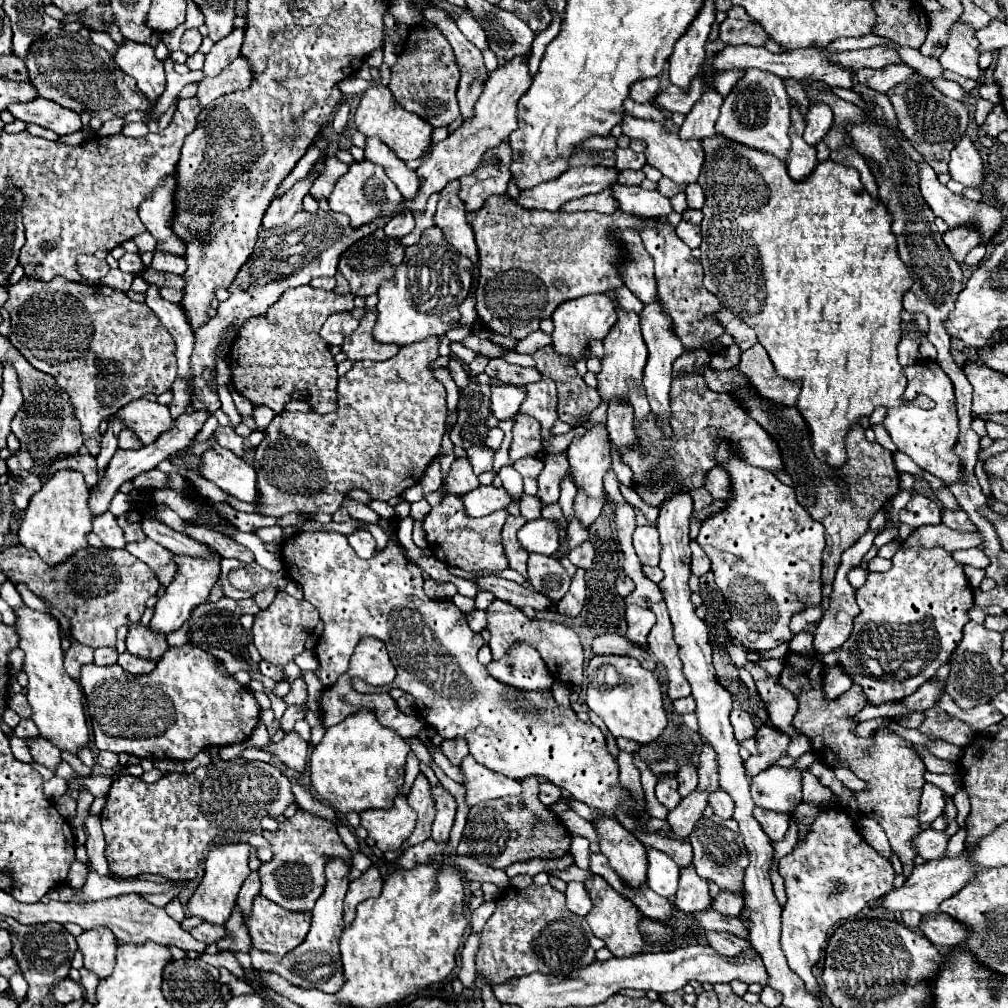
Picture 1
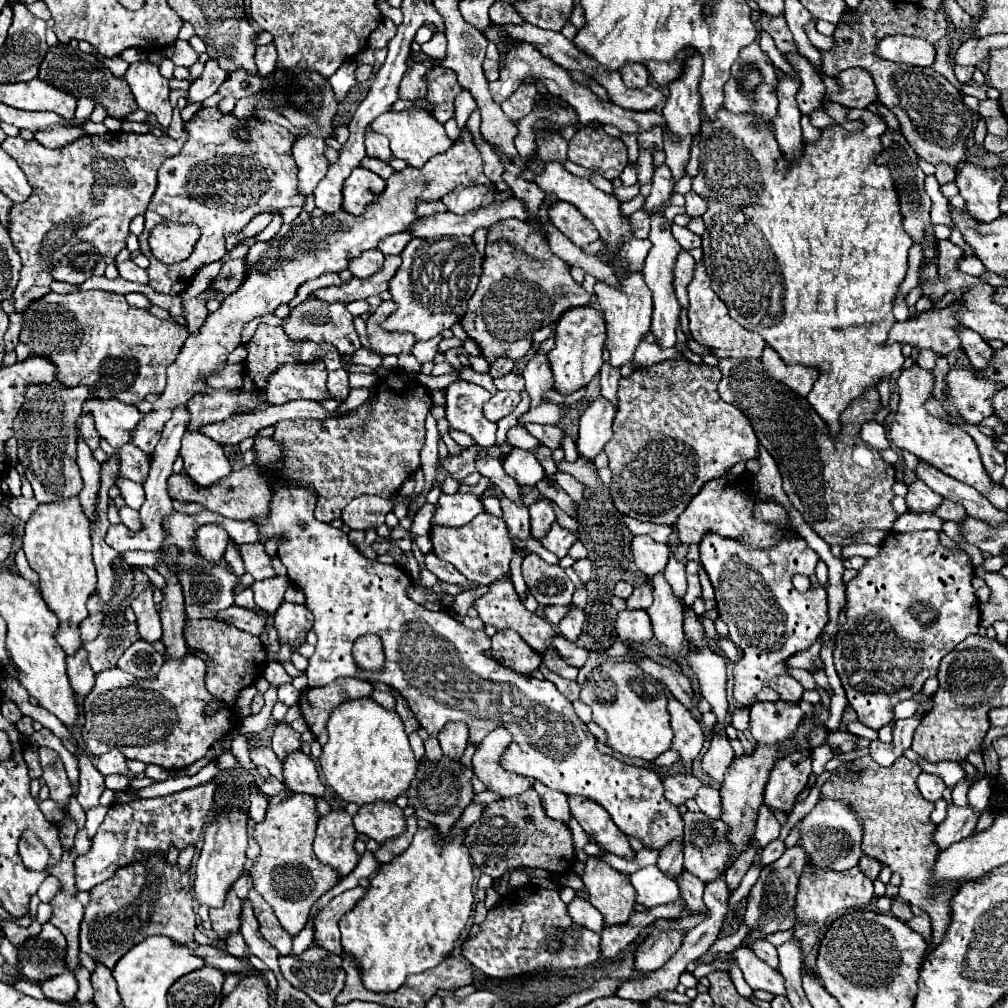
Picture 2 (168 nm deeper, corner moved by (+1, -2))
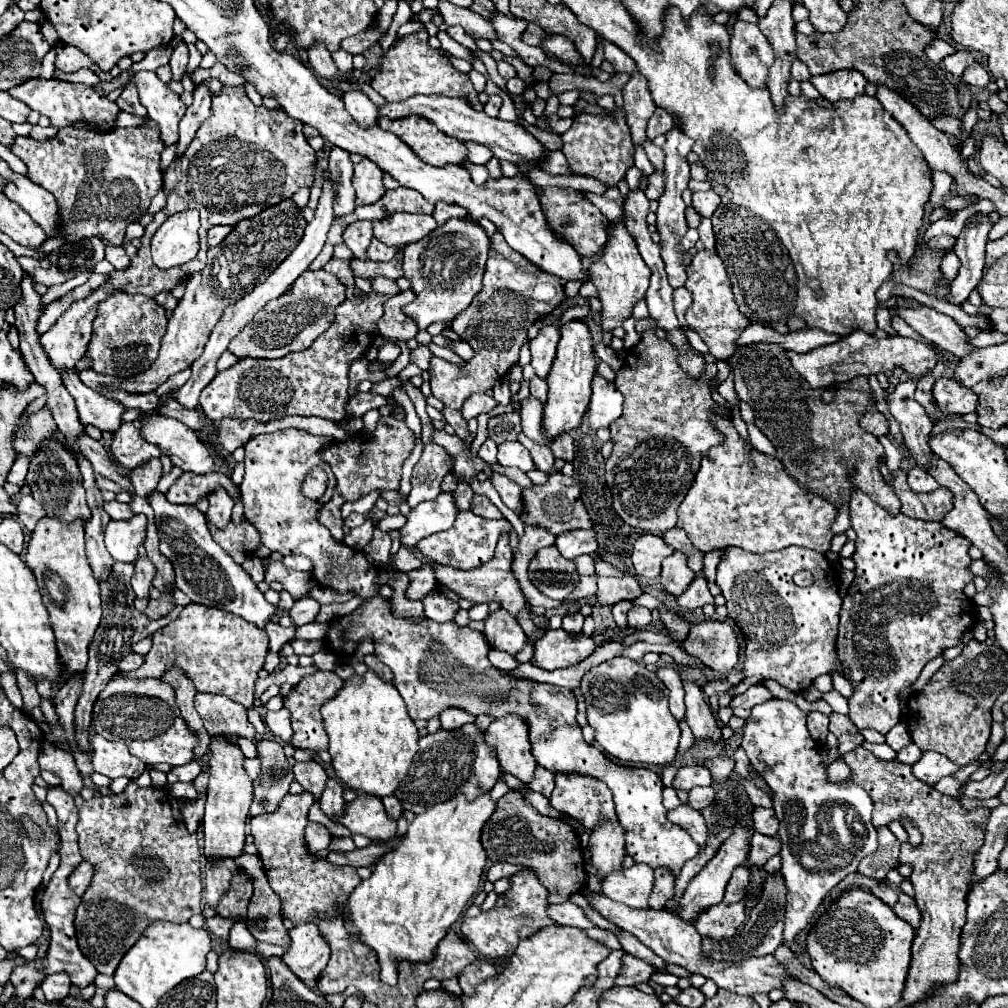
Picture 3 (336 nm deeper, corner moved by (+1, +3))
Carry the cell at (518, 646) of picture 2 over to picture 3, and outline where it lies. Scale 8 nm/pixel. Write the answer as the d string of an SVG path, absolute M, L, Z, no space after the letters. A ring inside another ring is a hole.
M502 608L490 614L484 620L484 636L490 644L490 648L504 650L512 656L516 656L526 646L526 634L522 632L520 624Z

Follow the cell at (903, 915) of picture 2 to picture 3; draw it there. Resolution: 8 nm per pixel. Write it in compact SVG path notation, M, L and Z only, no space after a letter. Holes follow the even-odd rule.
M880 884L880 886L872 888L872 894L874 894L874 896L878 896L878 898L880 898L882 902L886 902L888 906L898 904L898 894L896 894L888 884Z

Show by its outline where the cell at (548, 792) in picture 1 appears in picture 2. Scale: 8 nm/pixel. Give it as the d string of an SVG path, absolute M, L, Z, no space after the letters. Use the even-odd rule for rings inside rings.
M534 781L534 789L540 795L542 805L544 805L544 811L546 811L546 815L550 819L556 819L556 821L562 821L562 823L568 823L570 821L570 809L566 805L566 795L562 791L548 789L540 781Z

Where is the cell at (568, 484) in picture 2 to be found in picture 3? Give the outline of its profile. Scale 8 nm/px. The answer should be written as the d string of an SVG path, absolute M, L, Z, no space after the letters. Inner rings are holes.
M522 434L518 440L520 440L528 450L530 450L532 460L534 460L534 464L536 464L536 468L538 468L538 470L542 470L542 472L546 472L546 474L560 472L560 470L556 470L556 468L554 468L554 454L550 452L550 448L548 448L548 446L538 444L538 442L532 442L532 440L530 440L530 438L526 438L524 434Z

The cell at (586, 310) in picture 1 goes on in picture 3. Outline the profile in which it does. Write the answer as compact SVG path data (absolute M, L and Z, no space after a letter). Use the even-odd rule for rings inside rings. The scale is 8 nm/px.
M584 318L570 320L560 328L560 342L556 350L556 360L552 364L552 370L546 378L548 382L548 400L544 404L544 420L542 426L546 430L548 440L554 436L568 432L572 428L578 428L582 422L582 416L590 402L590 384L596 374L596 356L594 356L594 340L588 330L588 324Z

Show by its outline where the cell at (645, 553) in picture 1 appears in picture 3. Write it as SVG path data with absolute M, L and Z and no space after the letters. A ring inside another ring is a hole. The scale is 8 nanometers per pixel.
M642 534L636 540L634 550L632 550L632 564L636 568L636 574L644 576L644 578L660 576L660 564L672 552L674 552L672 546L664 544L664 540L660 536Z

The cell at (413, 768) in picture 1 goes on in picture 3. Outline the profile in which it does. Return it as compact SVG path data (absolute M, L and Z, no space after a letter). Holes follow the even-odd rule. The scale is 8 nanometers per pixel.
M394 795L385 796L381 800L386 808L386 812L390 814L391 818L397 821L403 811L399 800Z

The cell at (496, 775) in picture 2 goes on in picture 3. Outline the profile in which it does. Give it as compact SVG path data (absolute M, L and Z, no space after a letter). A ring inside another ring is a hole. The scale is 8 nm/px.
M504 716L486 728L486 744L492 744L502 772L530 784L534 778L536 760L530 752L528 726L518 716Z

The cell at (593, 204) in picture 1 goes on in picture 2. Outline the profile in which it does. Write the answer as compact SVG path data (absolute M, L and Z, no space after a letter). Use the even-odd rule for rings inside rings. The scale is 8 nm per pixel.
M558 201L558 203L550 205L548 217L578 247L586 247L586 245L598 241L598 237L600 237L596 227L592 225L592 221L586 221L586 217L582 217L582 213L566 201Z

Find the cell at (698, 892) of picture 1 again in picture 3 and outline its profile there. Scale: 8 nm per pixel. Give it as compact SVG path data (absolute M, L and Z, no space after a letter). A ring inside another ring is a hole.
M626 954L622 958L622 970L616 976L616 986L636 986L640 982L648 982L654 974L654 966L644 962L642 958L636 958L632 954Z

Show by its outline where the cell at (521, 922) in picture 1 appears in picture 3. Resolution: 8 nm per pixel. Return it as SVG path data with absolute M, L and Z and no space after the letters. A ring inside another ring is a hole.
M530 872L514 874L510 890L498 898L494 908L480 912L476 918L464 918L462 934L480 956L484 956L488 960L506 958L516 952L516 948L522 940L530 938L538 930L550 926L546 906L548 906L548 892L538 882L538 878Z

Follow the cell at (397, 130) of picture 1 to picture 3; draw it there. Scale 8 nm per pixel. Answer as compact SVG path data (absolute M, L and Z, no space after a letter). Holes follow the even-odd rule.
M404 116L398 120L380 118L378 126L400 136L400 140L406 142L422 162L428 162L432 166L462 164L468 156L462 140L446 136L424 116Z

